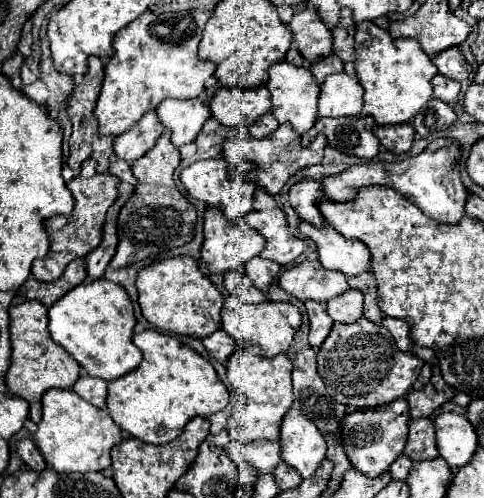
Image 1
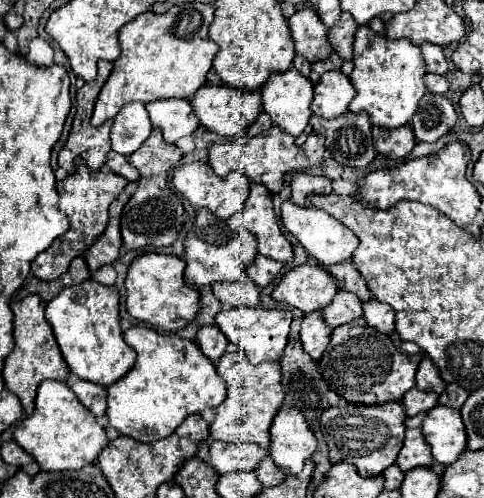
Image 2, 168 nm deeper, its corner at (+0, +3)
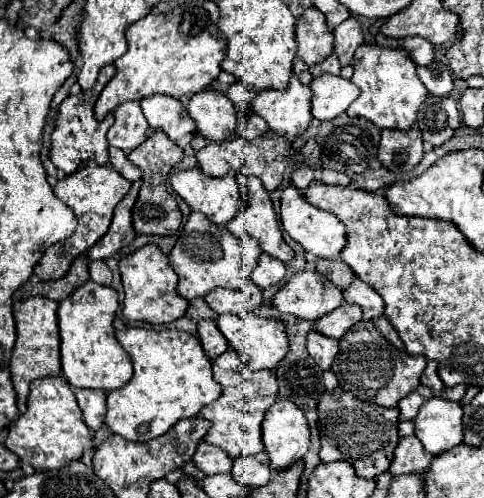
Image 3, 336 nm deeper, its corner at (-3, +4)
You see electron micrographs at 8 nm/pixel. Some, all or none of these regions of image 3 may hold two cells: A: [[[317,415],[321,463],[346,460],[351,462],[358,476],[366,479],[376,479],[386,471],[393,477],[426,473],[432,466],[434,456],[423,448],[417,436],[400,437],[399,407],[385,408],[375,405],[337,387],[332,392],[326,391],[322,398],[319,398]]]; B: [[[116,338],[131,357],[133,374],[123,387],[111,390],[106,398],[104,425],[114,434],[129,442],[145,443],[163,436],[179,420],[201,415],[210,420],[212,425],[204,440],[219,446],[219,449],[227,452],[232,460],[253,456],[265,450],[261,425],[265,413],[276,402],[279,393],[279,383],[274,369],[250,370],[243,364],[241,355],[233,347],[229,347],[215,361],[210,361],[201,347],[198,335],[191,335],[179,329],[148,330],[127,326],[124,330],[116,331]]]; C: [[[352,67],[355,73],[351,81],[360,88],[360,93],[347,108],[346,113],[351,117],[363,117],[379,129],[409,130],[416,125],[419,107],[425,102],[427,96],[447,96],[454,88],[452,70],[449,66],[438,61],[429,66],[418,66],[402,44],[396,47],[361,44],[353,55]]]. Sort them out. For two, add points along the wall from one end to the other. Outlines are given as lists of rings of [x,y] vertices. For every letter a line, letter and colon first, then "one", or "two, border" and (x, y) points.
A: two, border (400, 437), (394, 448), (388, 470)
B: two, border (212, 361), (212, 377), (220, 386), (221, 393), (205, 405), (200, 414)
C: two, border (418, 66), (416, 68), (418, 79), (430, 94)

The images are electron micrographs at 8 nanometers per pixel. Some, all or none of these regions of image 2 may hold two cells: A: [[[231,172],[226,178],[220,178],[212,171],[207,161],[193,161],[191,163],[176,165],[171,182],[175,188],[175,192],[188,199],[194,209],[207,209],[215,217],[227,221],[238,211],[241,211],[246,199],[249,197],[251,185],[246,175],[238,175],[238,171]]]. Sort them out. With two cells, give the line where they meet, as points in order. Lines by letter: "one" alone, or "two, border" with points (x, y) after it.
A: one

